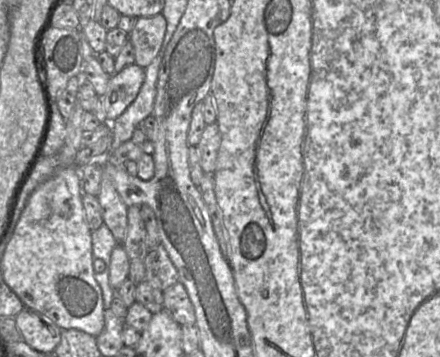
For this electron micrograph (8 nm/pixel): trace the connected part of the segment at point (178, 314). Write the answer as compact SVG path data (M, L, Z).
M177 282L164 290L163 309L180 326L195 325L195 311L185 290L185 287Z

